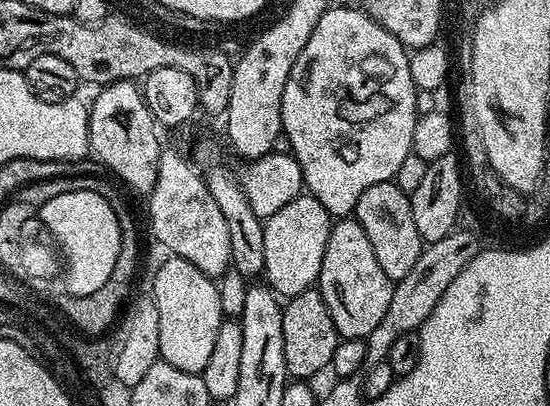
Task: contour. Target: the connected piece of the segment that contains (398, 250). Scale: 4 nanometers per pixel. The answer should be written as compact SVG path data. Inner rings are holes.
M392 180L378 182L378 186L370 186L370 190L358 198L354 219L360 223L362 230L366 230L366 238L370 238L370 246L374 246L374 255L378 257L378 266L386 270L393 282L406 278L414 262L418 262L422 247L418 225L414 222L411 195L403 192Z

